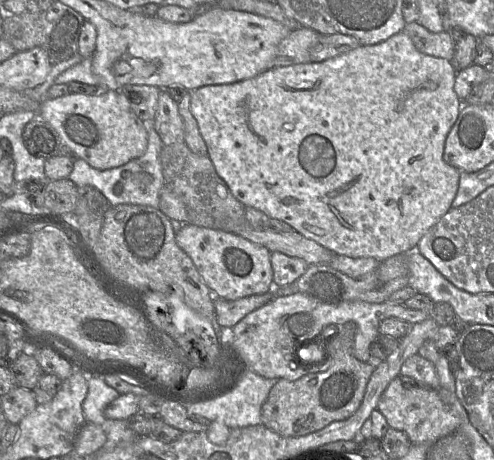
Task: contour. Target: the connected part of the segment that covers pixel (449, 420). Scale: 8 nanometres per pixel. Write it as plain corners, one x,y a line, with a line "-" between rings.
410,377
394,378
382,393
377,409
383,414
390,428
405,432
412,444
435,443
457,431
460,426
459,417
450,412
437,390
418,386

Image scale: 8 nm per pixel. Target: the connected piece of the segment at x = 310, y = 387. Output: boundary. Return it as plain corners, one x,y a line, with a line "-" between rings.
354,321
346,322
331,334
333,341
329,341
324,352
326,359
331,357
332,365
322,372
310,373
298,380
289,381
278,379
269,392
268,398
262,406
262,424
268,429
282,436
299,437
319,431
335,421
342,421
353,415
362,403
369,379
375,370
375,362
361,362
353,355
353,342
357,325

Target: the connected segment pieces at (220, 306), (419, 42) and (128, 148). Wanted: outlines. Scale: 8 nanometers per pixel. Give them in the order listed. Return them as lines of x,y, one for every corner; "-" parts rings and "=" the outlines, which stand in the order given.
274,288
264,294
243,297
237,300
214,298
216,318
221,328
233,328
242,318
252,311
273,300
=
412,22
406,23
402,32
411,38
418,51
449,61
453,59
454,34
452,31
432,33
419,22
=
116,90
101,95
69,93
54,99
46,98
40,103
38,117
55,129
78,158
99,170
124,165
141,157
147,149
145,123
130,110
128,100

